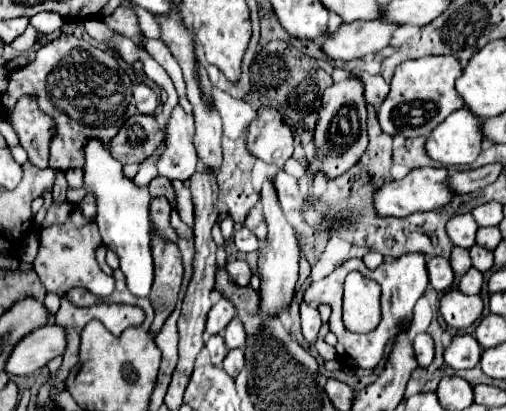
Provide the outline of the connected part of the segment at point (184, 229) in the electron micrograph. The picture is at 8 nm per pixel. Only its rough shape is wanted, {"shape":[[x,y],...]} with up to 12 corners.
{"shape":[[176,209],[170,225],[182,239],[192,239],[192,229],[180,221]]}

